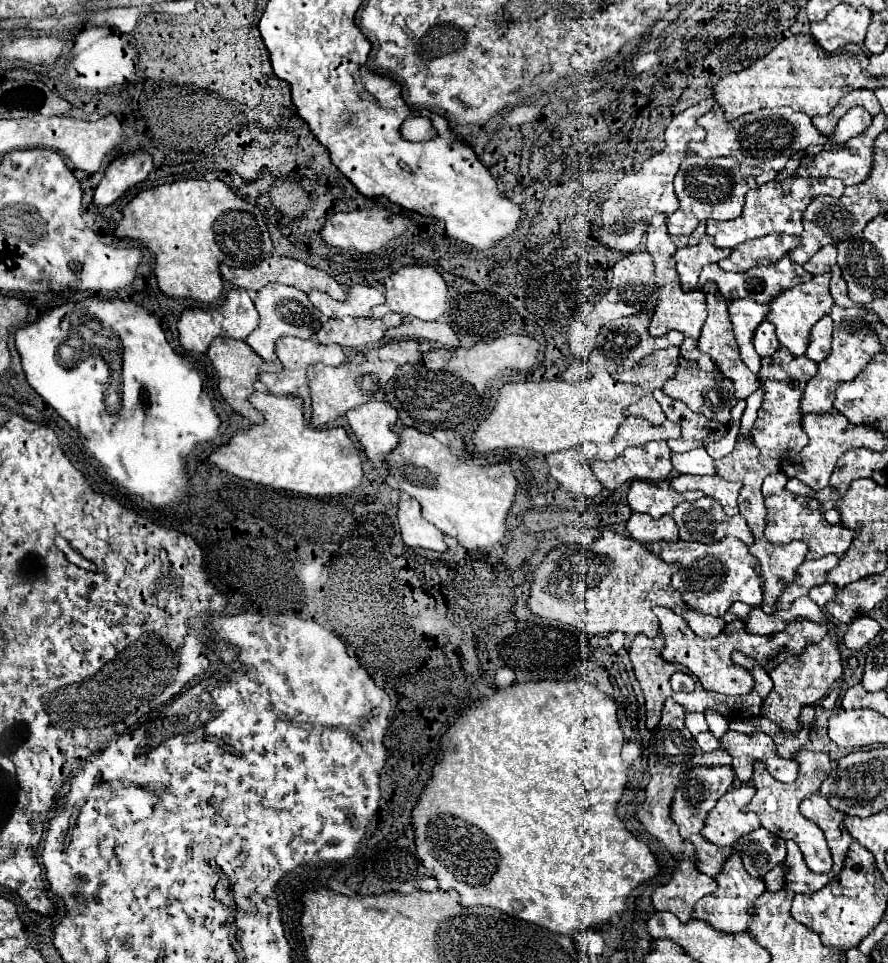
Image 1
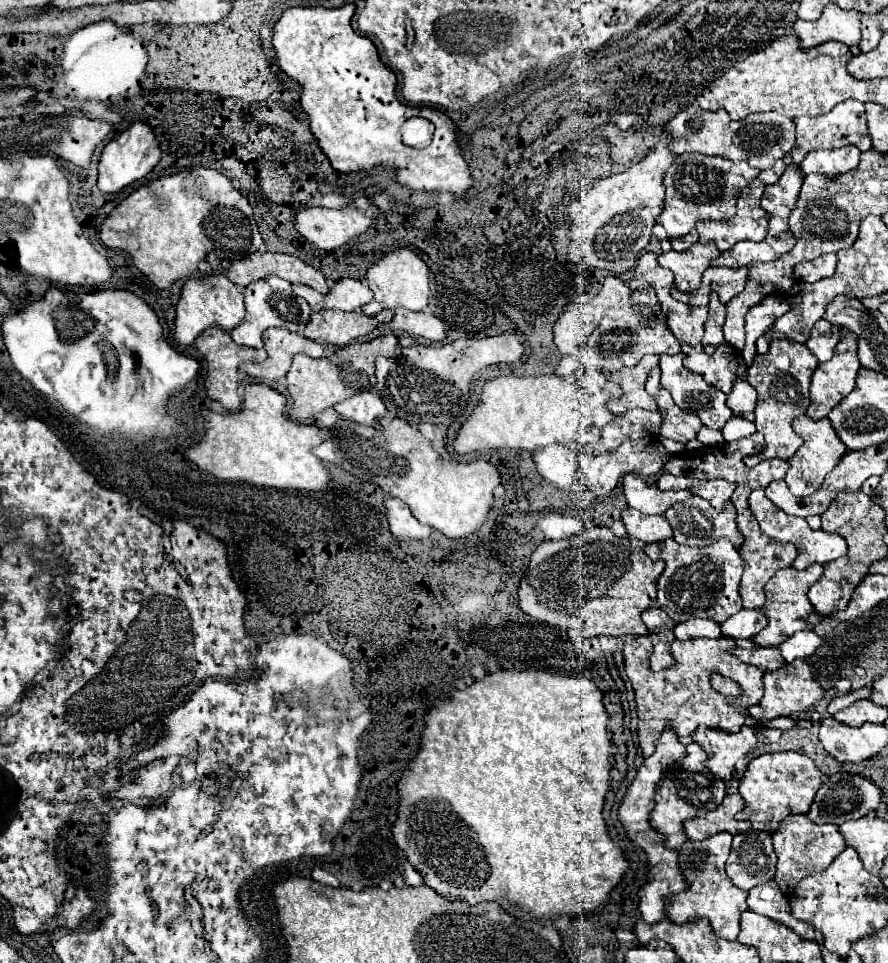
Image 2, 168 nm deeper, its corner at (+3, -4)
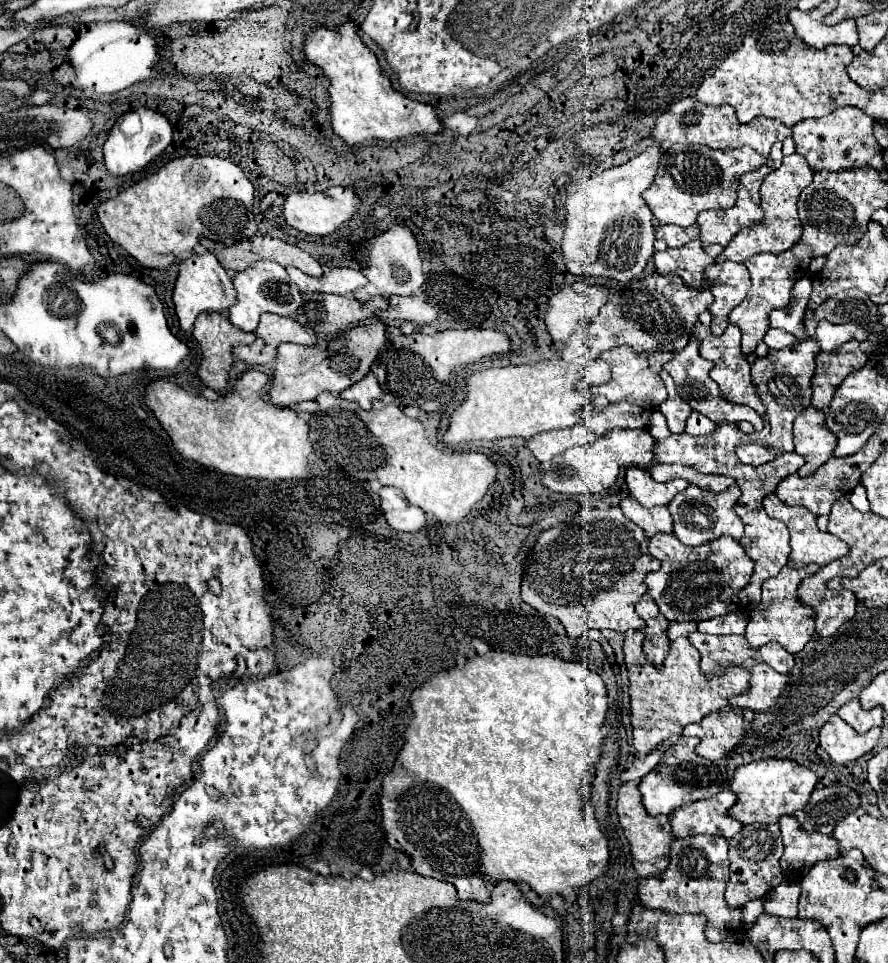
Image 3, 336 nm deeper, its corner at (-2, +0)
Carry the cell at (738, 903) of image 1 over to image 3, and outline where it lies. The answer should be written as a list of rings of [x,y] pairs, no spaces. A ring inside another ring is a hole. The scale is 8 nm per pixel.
[[[689,836],[671,844],[671,864],[655,878],[643,878],[639,884],[639,898],[645,908],[659,910],[663,914],[705,914],[707,938],[725,940],[727,934],[741,928],[743,906],[731,908],[725,900],[725,888],[729,880],[729,840],[723,836]]]

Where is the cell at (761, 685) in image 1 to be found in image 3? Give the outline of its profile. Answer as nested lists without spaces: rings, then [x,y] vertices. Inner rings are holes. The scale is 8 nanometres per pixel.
[[[635,630],[627,634],[623,642],[625,664],[629,670],[631,724],[633,724],[635,750],[639,752],[639,756],[647,756],[661,742],[679,736],[687,724],[699,722],[703,720],[703,716],[727,708],[731,696],[739,696],[751,690],[749,684],[751,672],[749,668],[743,668],[739,664],[727,664],[721,674],[705,674],[699,668],[699,652],[693,648],[693,644],[687,638],[677,638],[675,642],[671,642],[669,656],[665,658],[663,666],[653,666],[645,658],[643,640],[645,634],[641,630]],[[677,648],[681,652],[675,652]],[[687,648],[689,652],[685,652]],[[679,658],[681,662],[677,662]]]

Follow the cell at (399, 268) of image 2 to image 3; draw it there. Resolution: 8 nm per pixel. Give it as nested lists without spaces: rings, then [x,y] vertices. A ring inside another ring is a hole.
[[[393,226],[385,234],[365,240],[365,246],[361,250],[363,250],[363,274],[367,276],[369,284],[367,288],[359,288],[359,292],[355,294],[359,302],[367,302],[373,296],[383,296],[383,298],[391,298],[395,294],[413,296],[425,284],[425,276],[421,268],[423,260],[421,260],[417,240],[413,232],[407,230],[405,226]]]

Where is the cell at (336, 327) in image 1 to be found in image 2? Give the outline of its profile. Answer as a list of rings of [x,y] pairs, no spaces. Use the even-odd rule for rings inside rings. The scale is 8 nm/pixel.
[[[322,310],[322,312],[312,312],[310,322],[304,328],[304,336],[320,344],[346,346],[362,338],[364,334],[372,332],[378,324],[390,320],[392,320],[390,310],[382,310],[376,316],[364,316],[360,312]]]

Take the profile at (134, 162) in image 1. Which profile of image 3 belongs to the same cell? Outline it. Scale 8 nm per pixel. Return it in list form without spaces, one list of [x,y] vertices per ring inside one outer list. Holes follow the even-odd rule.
[[[139,108],[137,114],[141,116],[141,132],[133,134],[133,136],[125,136],[119,128],[119,124],[113,126],[113,130],[109,132],[109,138],[103,146],[103,154],[105,154],[105,168],[109,170],[109,174],[113,176],[125,176],[125,174],[135,174],[145,170],[169,144],[171,144],[171,124],[167,122],[165,116],[161,116],[159,112],[147,110],[147,108]]]

